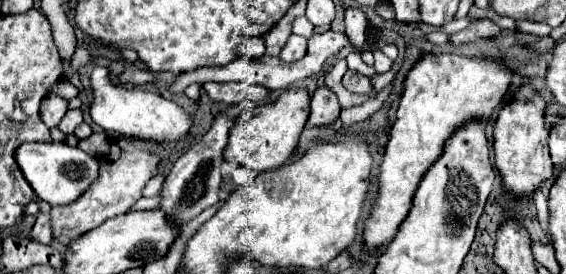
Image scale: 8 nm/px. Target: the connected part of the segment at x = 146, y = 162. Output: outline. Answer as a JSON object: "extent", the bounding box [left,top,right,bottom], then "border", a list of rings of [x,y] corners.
{"extent":[52,137,160,245],"border":[[[120,137],[112,143],[112,149],[108,155],[100,157],[100,175],[98,179],[86,189],[84,195],[80,195],[74,203],[68,205],[56,205],[52,207],[52,233],[62,245],[70,245],[70,241],[78,239],[82,233],[98,227],[102,221],[128,213],[132,203],[142,197],[142,189],[150,177],[158,171],[160,157],[152,151],[142,151],[136,139]]]}

